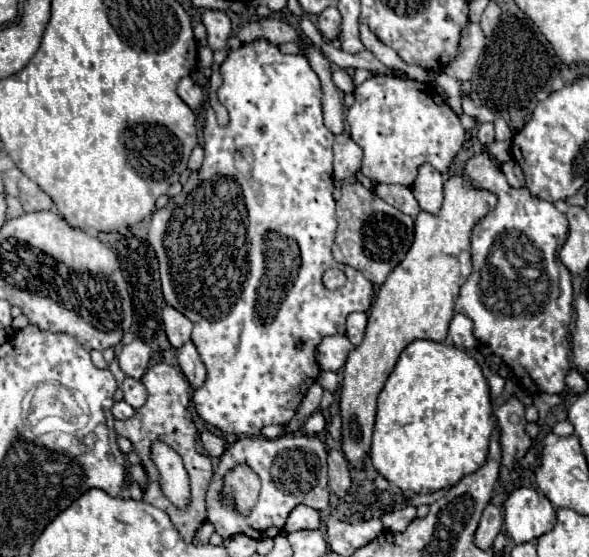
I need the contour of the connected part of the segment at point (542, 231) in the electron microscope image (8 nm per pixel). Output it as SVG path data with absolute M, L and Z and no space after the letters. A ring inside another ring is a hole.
M487 152L473 154L465 166L465 174L477 188L495 192L499 202L495 210L479 220L479 224L473 228L473 272L461 286L459 298L455 300L455 312L461 312L475 322L475 338L491 346L493 352L497 352L507 362L523 388L527 388L529 392L559 394L565 390L565 376L571 370L567 330L571 322L572 278L559 260L557 252L567 238L567 216L561 214L551 202L531 196L525 186L511 188L497 162Z

